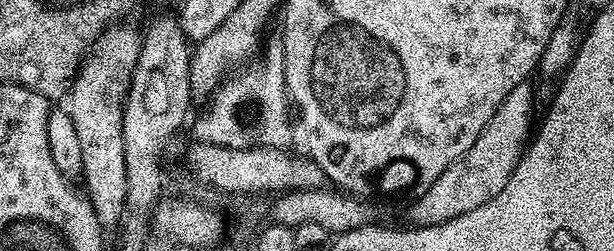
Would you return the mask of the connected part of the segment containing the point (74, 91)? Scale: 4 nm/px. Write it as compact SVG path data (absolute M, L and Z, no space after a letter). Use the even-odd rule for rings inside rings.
M111 26L98 35L94 47L90 49L82 62L74 83L68 93L68 111L76 126L76 135L80 137L80 150L84 153L82 159L81 179L86 180L84 190L90 197L90 205L103 229L117 229L122 223L122 211L126 208L126 163L124 162L124 134L122 133L122 106L126 103L126 90L130 87L130 75L138 61L142 49L141 31L134 28L118 28Z

